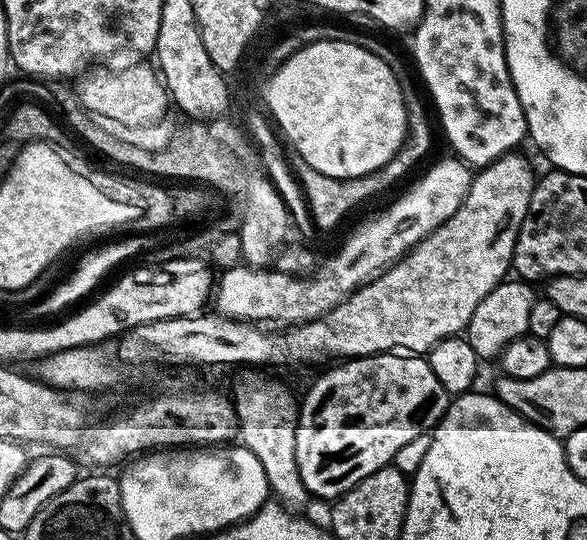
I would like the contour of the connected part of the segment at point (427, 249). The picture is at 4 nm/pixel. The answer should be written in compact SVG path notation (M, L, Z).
M521 150L508 152L480 169L474 175L459 210L455 210L455 214L451 214L451 218L447 218L447 222L438 226L428 238L420 240L406 256L371 283L355 290L327 314L306 324L289 326L289 348L293 348L293 356L301 356L301 366L311 366L316 360L325 360L328 356L356 358L393 354L398 350L405 354L425 354L440 340L464 333L479 302L483 302L483 298L510 275L515 242L529 209L534 183L533 164Z

